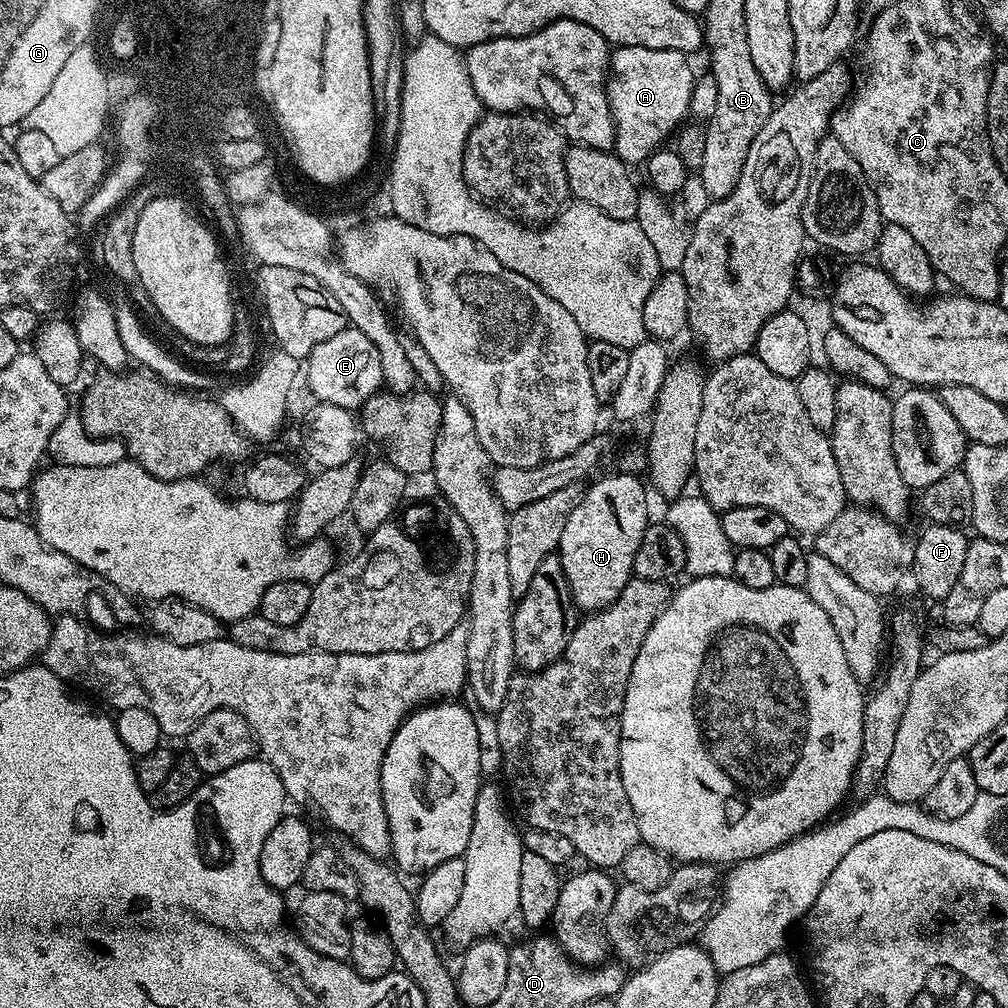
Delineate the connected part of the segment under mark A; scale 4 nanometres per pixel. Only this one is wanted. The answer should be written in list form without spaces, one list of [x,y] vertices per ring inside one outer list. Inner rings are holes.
[[[626,46],[625,48],[617,47],[610,56],[610,71],[608,73],[608,101],[610,102],[610,110],[612,111],[612,121],[616,127],[616,135],[614,137],[614,151],[616,157],[619,160],[624,161],[629,166],[640,166],[643,165],[644,161],[647,160],[648,156],[655,149],[661,147],[665,143],[664,140],[668,135],[671,137],[673,133],[677,131],[685,123],[686,117],[689,115],[692,107],[692,92],[696,88],[696,76],[694,71],[692,72],[692,64],[685,53],[679,52],[678,50],[654,50],[653,48],[647,48],[646,46]]]

